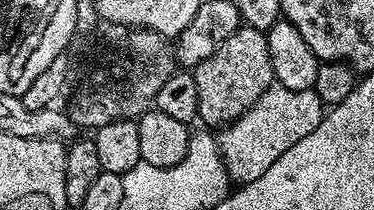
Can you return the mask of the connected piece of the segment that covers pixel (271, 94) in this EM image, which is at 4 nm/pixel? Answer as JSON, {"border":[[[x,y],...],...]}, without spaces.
{"border":[[[278,83],[269,86],[248,111],[218,134],[221,156],[230,180],[237,185],[261,177],[296,141],[319,127],[325,116],[325,104],[314,90],[287,89]]]}

